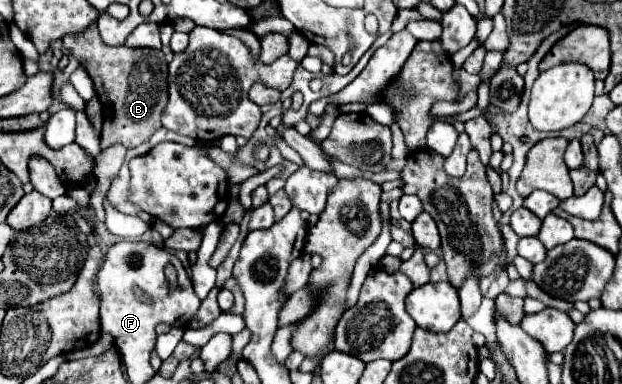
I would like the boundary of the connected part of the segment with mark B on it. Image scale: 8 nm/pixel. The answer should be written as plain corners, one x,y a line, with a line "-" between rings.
91,24
86,32
76,36
64,36
64,48
86,66
88,76
94,82
94,90
102,104
104,124
100,134
100,148
122,144
126,148
140,146
158,128
164,106
168,104
168,62
162,50
152,48
126,48
106,46
98,34
97,24

